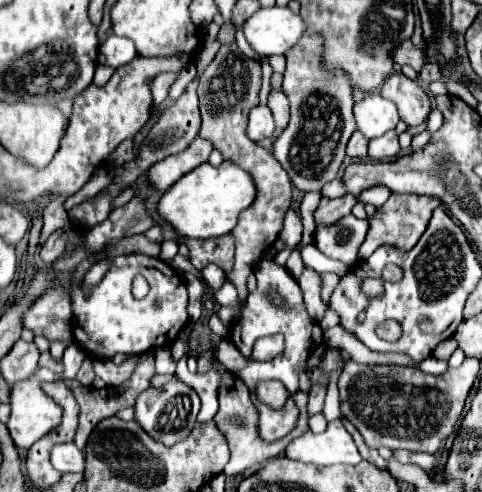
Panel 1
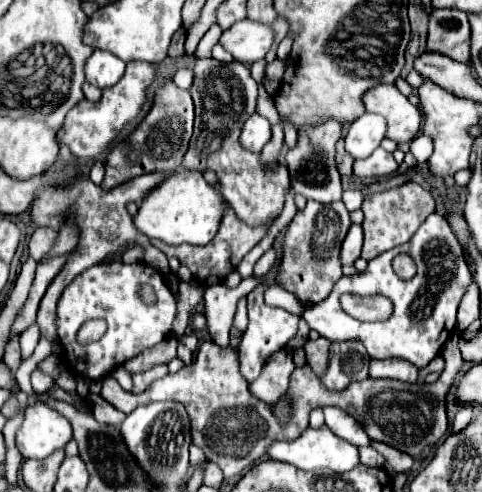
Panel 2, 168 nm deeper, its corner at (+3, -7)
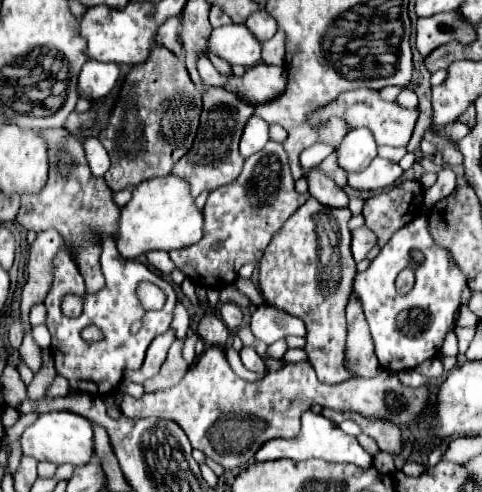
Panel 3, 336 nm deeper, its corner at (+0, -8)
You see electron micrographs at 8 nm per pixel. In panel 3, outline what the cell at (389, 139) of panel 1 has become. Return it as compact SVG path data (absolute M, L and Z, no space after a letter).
M377 156L363 172L349 174L349 186L355 190L383 190L387 186L393 186L401 174L403 168L397 162Z

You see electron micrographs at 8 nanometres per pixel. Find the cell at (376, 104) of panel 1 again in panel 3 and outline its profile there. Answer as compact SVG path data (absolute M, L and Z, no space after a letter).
M369 128L351 130L337 148L337 160L341 168L345 168L347 172L365 170L375 156L377 156L377 144Z

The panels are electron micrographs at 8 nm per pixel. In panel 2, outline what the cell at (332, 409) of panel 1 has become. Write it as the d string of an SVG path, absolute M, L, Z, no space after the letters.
M324 407L324 415L326 415L326 425L330 429L334 429L334 433L338 437L350 441L356 447L370 445L370 437L366 435L364 427L350 413L346 413L338 407Z

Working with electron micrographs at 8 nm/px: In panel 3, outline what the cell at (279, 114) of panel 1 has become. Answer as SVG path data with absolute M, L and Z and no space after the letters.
M269 142L261 152L245 160L241 176L227 186L213 190L203 208L205 212L205 238L201 242L171 250L169 256L175 266L197 286L221 290L239 278L239 268L245 262L259 262L271 238L283 224L305 204L309 194L297 194L287 164L283 144Z

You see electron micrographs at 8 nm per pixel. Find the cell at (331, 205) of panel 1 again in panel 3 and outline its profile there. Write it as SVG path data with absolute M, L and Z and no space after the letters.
M313 196L285 222L285 228L273 236L265 256L259 264L259 288L265 300L301 318L307 326L305 352L317 378L325 384L339 384L349 380L343 368L345 356L345 306L351 294L351 284L357 274L351 256L349 208L325 208Z

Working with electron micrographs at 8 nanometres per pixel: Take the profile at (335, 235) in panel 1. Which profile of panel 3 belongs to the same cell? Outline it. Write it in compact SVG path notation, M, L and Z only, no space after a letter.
M361 226L361 228L353 230L351 250L353 250L353 258L355 258L355 262L361 262L361 260L369 254L369 250L371 250L375 244L377 244L377 238L373 236L373 232L371 232L369 228Z

